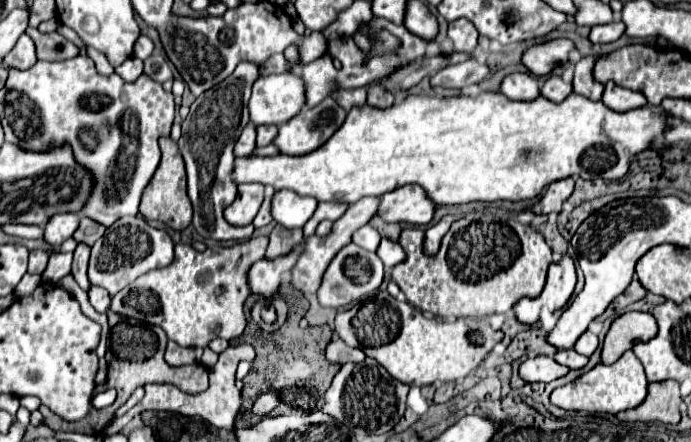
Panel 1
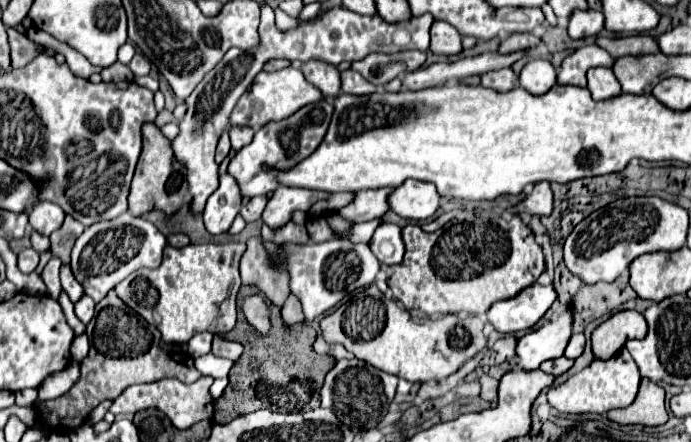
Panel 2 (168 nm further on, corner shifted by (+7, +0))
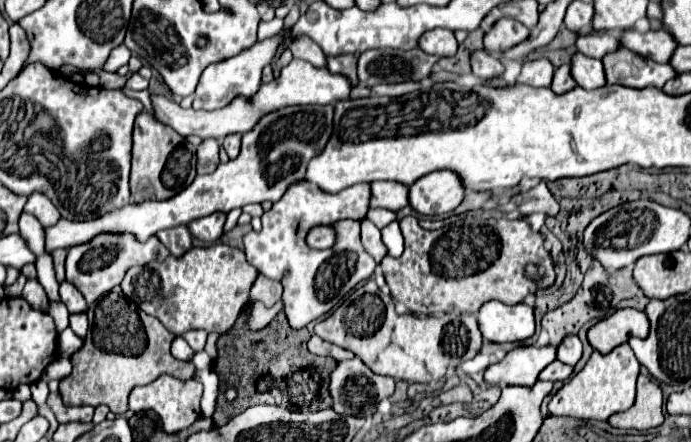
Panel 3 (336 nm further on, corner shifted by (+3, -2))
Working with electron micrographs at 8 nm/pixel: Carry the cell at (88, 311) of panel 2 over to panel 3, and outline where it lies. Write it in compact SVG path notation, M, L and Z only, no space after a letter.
M77 313L77 315L71 315L69 317L69 327L73 329L73 333L77 337L85 337L87 335L87 315L85 313Z

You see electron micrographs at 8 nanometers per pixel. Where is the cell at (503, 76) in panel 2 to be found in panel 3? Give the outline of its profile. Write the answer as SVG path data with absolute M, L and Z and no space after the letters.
M483 49L473 51L473 55L471 55L471 69L473 69L473 75L477 79L481 79L481 81L487 81L491 77L503 75L503 65L499 63L499 59L495 59L493 55L489 55Z

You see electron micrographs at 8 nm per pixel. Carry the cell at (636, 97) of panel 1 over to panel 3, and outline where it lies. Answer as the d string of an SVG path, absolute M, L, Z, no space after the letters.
M579 51L571 57L571 75L575 77L577 85L583 89L597 89L607 83L601 61L591 59Z

